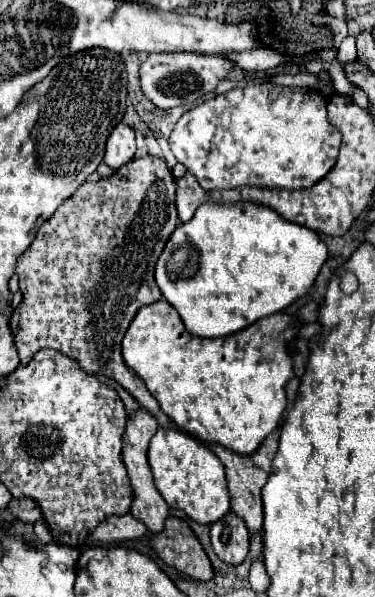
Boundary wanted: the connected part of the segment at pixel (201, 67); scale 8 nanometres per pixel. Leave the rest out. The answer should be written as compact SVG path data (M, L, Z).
M186 52L150 54L140 66L140 84L144 94L160 110L168 110L174 106L196 102L204 94L210 94L220 80L226 80L230 76L234 68L236 64L222 56L202 56L202 54L186 54Z

